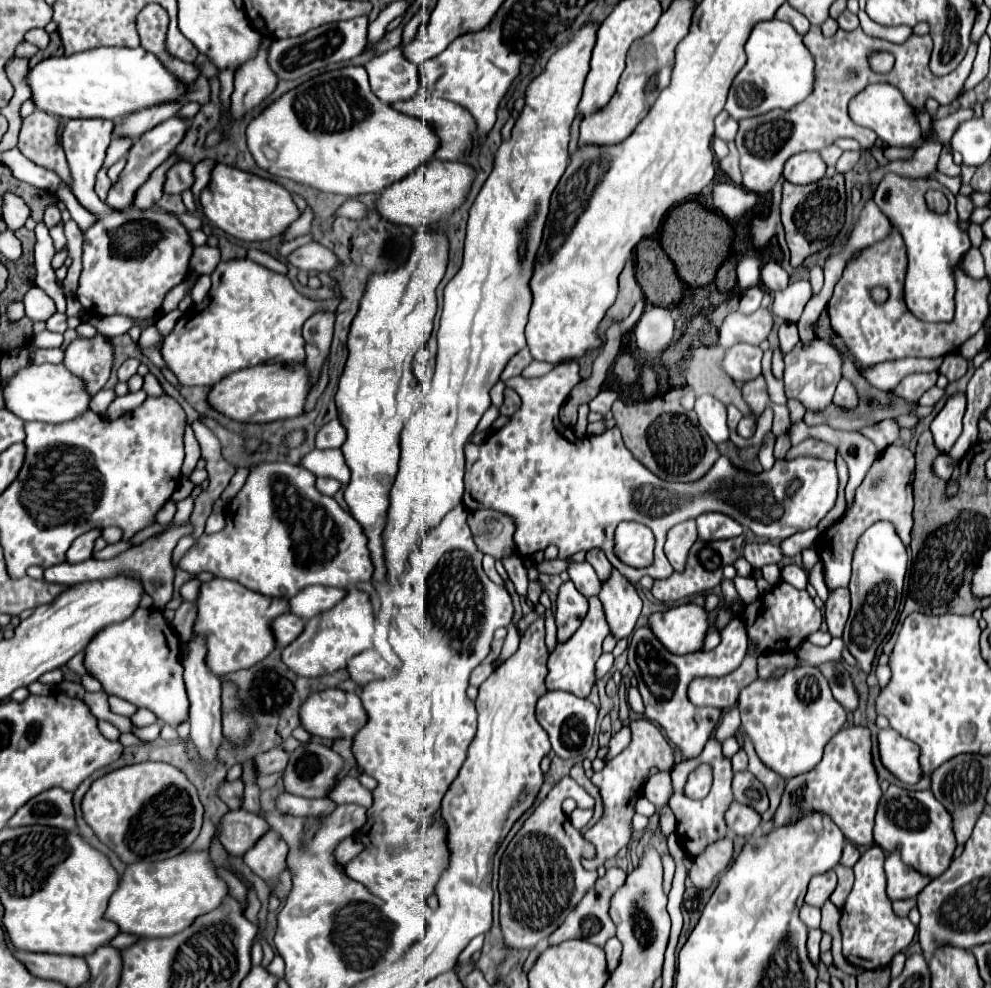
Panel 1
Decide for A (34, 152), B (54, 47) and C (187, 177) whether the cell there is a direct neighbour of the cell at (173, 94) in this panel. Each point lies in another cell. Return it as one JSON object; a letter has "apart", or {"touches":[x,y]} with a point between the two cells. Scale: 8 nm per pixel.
{"A":{"touches":[47,112]},"B":{"touches":[47,58]},"C":"apart"}

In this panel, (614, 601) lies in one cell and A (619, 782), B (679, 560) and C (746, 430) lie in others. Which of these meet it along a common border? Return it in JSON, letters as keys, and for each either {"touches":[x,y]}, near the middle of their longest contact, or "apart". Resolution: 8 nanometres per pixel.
{"A":"apart","B":"apart","C":"apart"}

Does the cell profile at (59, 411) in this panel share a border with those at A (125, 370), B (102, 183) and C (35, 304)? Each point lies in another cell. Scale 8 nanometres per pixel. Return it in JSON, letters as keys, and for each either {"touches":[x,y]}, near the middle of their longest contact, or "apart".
{"A":"apart","B":"apart","C":"apart"}

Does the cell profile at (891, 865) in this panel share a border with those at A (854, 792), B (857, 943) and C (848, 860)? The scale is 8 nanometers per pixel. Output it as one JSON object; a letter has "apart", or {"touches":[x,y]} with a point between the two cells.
{"A":"apart","B":{"touches":[886,879]},"C":"apart"}

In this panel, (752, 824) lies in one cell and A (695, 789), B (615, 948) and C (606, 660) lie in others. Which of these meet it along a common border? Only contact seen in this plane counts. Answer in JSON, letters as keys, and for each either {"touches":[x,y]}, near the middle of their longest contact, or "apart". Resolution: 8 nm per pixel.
{"A":"apart","B":"apart","C":"apart"}

